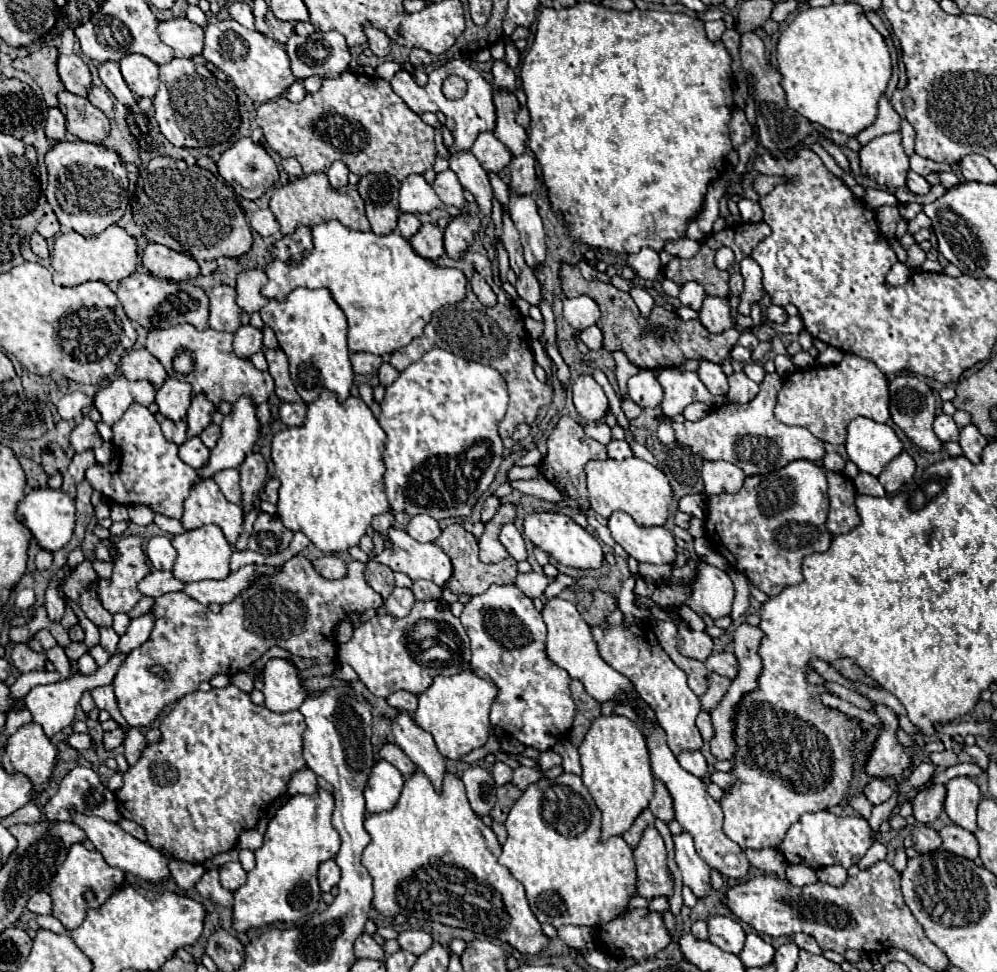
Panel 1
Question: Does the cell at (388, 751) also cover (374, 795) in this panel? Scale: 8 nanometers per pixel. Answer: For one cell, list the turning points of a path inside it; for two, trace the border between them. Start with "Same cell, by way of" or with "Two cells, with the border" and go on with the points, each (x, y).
Two cells, with the border (379, 759), (392, 763), (395, 767), (397, 767), (397, 769), (399, 769), (399, 771), (401, 771), (404, 778)

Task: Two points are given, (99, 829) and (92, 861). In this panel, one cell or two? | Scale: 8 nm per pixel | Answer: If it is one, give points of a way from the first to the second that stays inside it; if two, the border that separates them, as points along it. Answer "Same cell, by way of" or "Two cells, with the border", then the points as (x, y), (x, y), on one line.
Two cells, with the border (94, 850), (101, 853), (103, 859), (111, 867), (116, 867), (126, 874)

